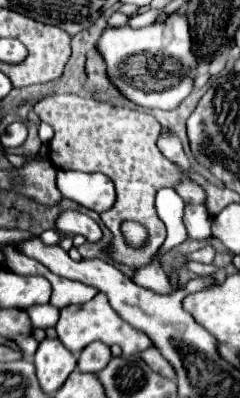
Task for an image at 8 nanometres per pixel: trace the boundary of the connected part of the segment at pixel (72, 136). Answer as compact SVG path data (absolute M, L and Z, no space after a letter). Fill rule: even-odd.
M58 94L58 98L44 98L34 106L38 118L54 128L54 138L48 142L48 156L52 164L60 170L80 170L80 172L102 172L114 170L116 202L110 210L102 212L102 222L112 230L116 242L112 244L112 258L128 266L146 266L154 252L162 246L166 238L166 226L156 214L154 198L164 186L174 186L180 180L178 168L168 162L156 146L160 124L154 116L132 110L114 108L106 102L96 102L80 98L74 94ZM134 220L148 230L148 240L144 246L134 248L124 242L120 230L122 222Z

